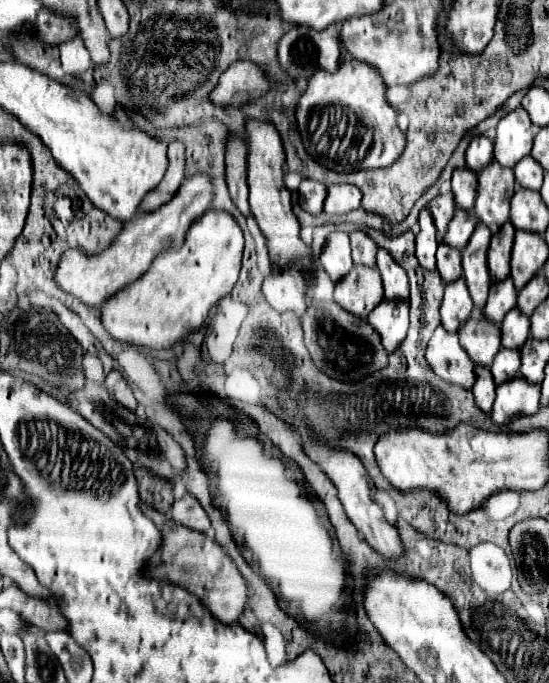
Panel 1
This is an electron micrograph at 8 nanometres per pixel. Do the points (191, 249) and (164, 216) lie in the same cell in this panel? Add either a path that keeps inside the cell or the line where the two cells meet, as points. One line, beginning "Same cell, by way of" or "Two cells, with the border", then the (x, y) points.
Two cells, with the border (160, 254), (167, 249), (181, 248), (190, 226), (201, 217)

